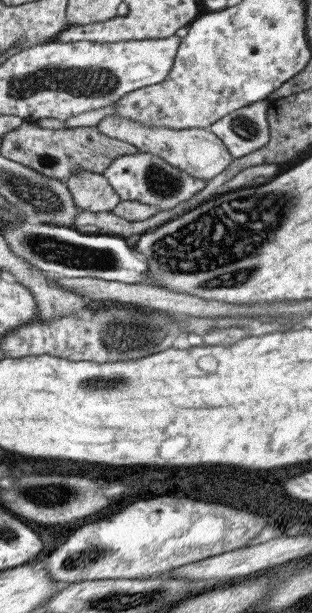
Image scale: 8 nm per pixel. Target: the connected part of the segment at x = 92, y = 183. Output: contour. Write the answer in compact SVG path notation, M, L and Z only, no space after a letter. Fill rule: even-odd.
M77 172L65 181L78 210L109 212L120 202L102 174Z

